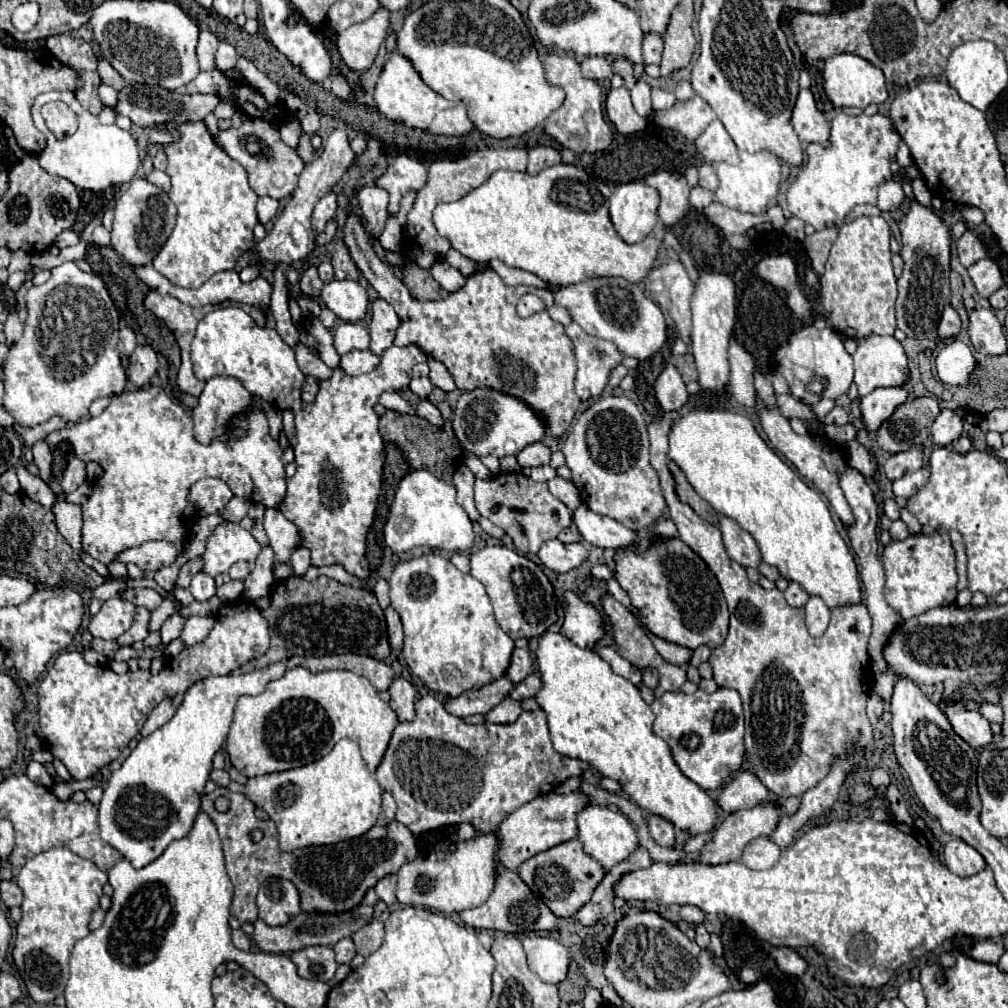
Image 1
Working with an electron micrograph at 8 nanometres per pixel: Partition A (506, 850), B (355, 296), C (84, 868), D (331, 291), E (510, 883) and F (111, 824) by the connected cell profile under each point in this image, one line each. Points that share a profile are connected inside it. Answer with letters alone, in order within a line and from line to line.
A
B D
C
E
F

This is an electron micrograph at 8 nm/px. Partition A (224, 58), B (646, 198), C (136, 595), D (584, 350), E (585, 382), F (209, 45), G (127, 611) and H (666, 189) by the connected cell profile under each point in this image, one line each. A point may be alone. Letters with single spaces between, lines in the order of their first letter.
A
B
C
D E
F
G
H

